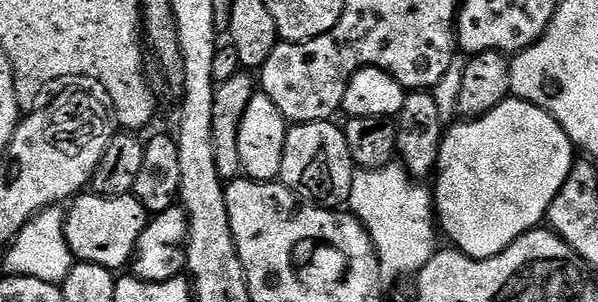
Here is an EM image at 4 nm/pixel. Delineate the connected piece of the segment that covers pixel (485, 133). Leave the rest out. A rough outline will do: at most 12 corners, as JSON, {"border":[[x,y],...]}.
{"border":[[510,97],[454,122],[431,187],[473,259],[546,222],[574,162],[555,117]]}

